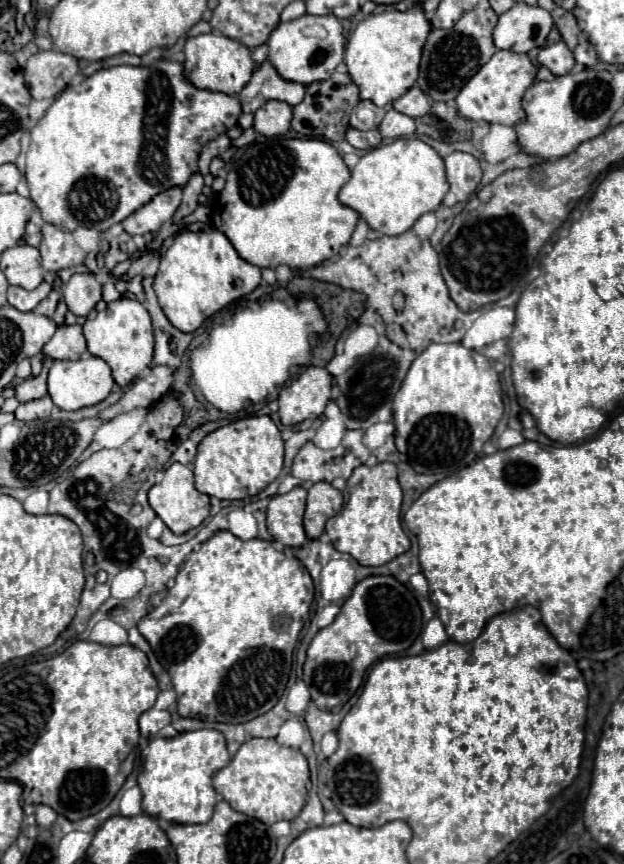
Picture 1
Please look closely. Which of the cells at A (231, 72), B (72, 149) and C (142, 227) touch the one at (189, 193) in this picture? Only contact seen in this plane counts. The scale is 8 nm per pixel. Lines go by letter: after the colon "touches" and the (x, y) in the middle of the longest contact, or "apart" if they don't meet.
A: apart
B: touches (189, 178)
C: touches (179, 204)

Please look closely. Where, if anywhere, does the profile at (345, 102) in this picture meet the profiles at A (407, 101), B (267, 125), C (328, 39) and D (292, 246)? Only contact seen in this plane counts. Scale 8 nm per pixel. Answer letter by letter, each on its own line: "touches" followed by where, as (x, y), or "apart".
A: apart
B: touches (291, 117)
C: touches (322, 81)
D: touches (318, 138)

